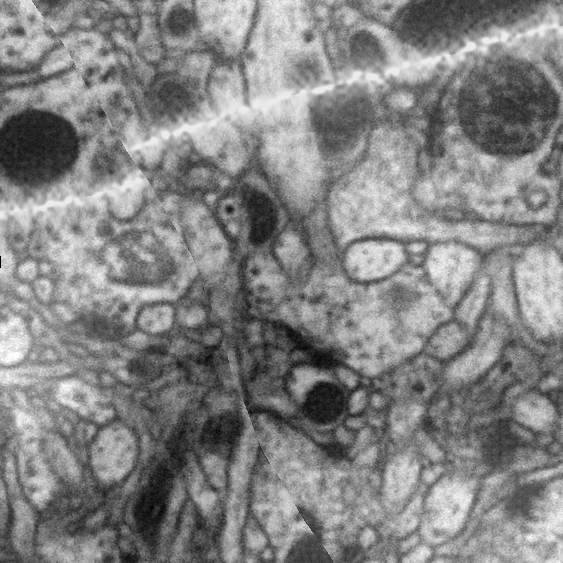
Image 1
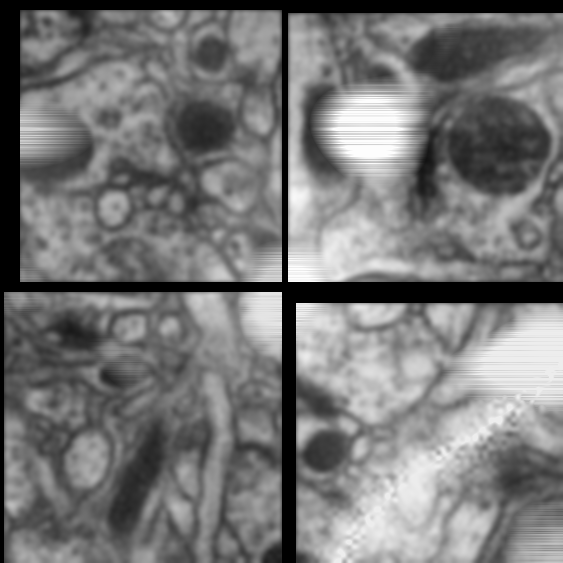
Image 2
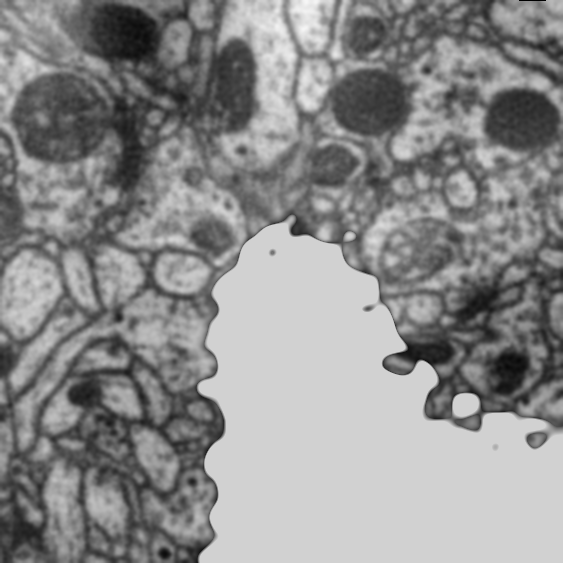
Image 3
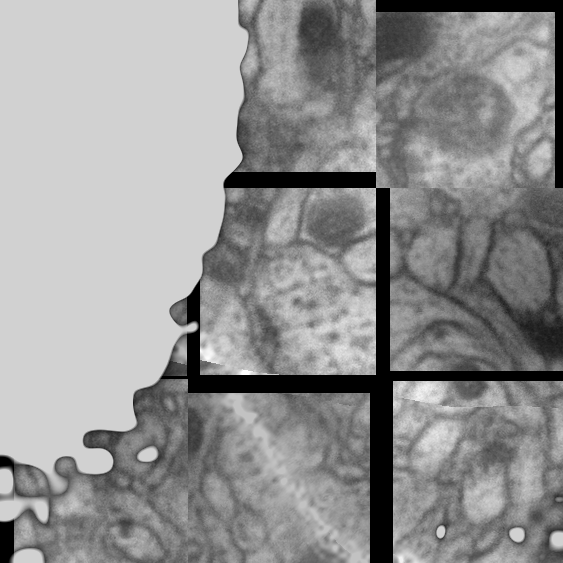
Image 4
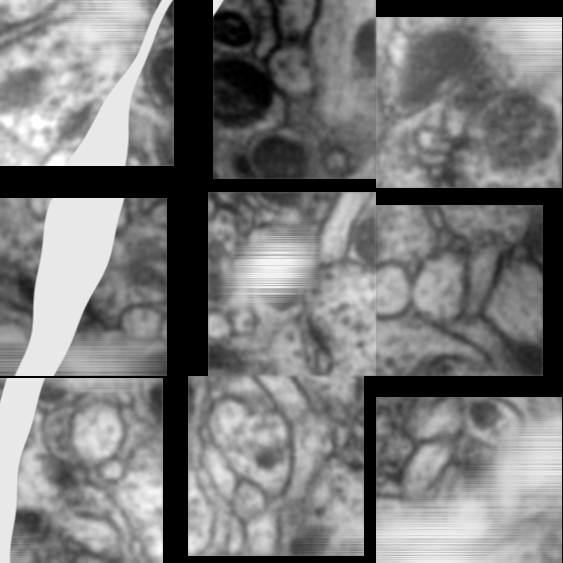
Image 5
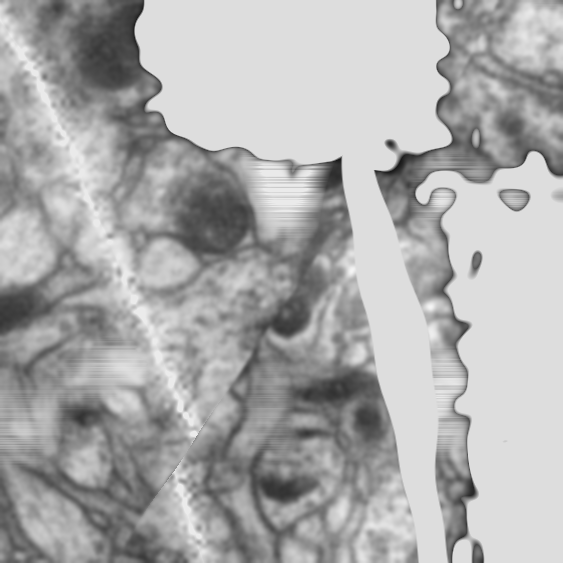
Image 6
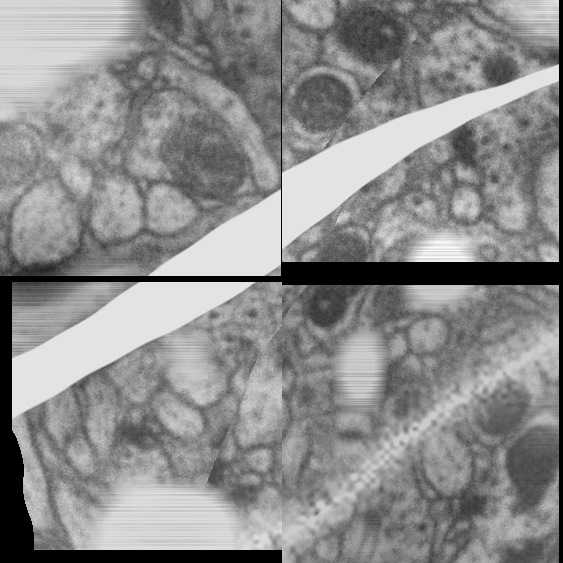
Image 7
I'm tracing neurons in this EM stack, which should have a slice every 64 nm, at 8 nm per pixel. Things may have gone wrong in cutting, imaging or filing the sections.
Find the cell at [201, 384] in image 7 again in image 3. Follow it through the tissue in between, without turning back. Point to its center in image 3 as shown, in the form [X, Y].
[117, 394]

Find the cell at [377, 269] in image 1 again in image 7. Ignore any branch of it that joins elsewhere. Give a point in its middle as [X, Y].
[165, 210]

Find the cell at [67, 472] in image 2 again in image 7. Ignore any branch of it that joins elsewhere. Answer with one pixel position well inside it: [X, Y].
[446, 463]

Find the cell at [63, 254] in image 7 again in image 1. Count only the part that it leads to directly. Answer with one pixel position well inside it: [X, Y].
[549, 298]

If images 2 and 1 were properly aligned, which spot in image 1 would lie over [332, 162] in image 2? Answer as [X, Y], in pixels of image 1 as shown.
[341, 122]

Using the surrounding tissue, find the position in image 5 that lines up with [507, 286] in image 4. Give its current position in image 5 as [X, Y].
[509, 322]

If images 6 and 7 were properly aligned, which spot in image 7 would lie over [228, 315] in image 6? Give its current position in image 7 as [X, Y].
[277, 306]

